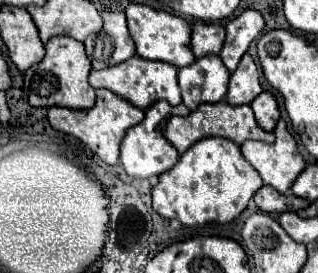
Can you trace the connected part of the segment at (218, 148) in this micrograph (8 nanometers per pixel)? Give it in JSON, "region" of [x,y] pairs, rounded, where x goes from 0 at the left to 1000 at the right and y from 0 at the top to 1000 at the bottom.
{"region":[[[645,505],[613,520],[569,564],[563,593],[500,645],[500,667],[475,696],[481,769],[538,806],[563,806],[575,828],[626,828],[651,813],[714,821],[739,806],[796,711],[827,681],[821,645],[764,579],[752,535],[714,505]]]}

